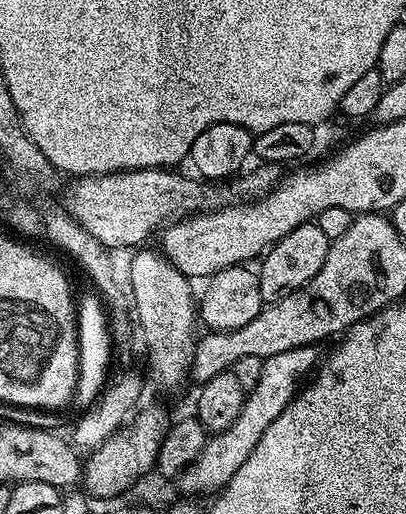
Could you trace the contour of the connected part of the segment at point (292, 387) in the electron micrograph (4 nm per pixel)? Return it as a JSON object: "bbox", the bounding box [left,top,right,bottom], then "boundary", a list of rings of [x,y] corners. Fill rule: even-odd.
{"bbox":[177,348,319,497],"boundary":[[[296,348],[294,351],[283,351],[282,354],[271,355],[264,358],[261,377],[255,387],[246,394],[243,411],[225,432],[210,436],[205,443],[203,451],[189,464],[177,478],[177,484],[187,497],[200,497],[220,492],[230,481],[231,476],[247,461],[248,455],[259,443],[263,432],[282,414],[296,397],[301,379],[316,368],[319,361],[318,348]]]}

